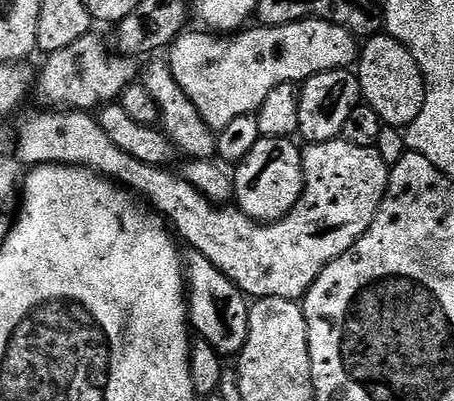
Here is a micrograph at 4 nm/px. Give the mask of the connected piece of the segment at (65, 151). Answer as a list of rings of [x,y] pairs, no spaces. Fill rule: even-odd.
[[[85,111],[41,112],[45,113],[31,118],[17,137],[17,157],[25,167],[76,165],[82,169],[92,169],[96,174],[107,177],[118,185],[124,185],[129,192],[137,194],[144,204],[156,210],[171,226],[172,232],[182,242],[185,240],[189,244],[188,248],[192,252],[207,255],[207,259],[211,259],[211,263],[215,263],[215,267],[219,267],[219,271],[223,271],[223,275],[227,275],[227,279],[238,285],[241,292],[250,299],[278,297],[300,302],[311,283],[319,279],[323,267],[339,259],[339,255],[346,253],[364,235],[367,227],[371,227],[389,182],[390,166],[383,163],[375,147],[355,147],[355,143],[347,143],[343,139],[309,143],[304,146],[301,155],[305,182],[295,207],[283,219],[262,223],[253,221],[236,207],[222,207],[208,201],[172,168],[139,163],[139,159],[131,159],[127,151],[119,151],[119,147],[115,147],[115,143],[107,139],[107,131],[103,131],[96,116]]]

